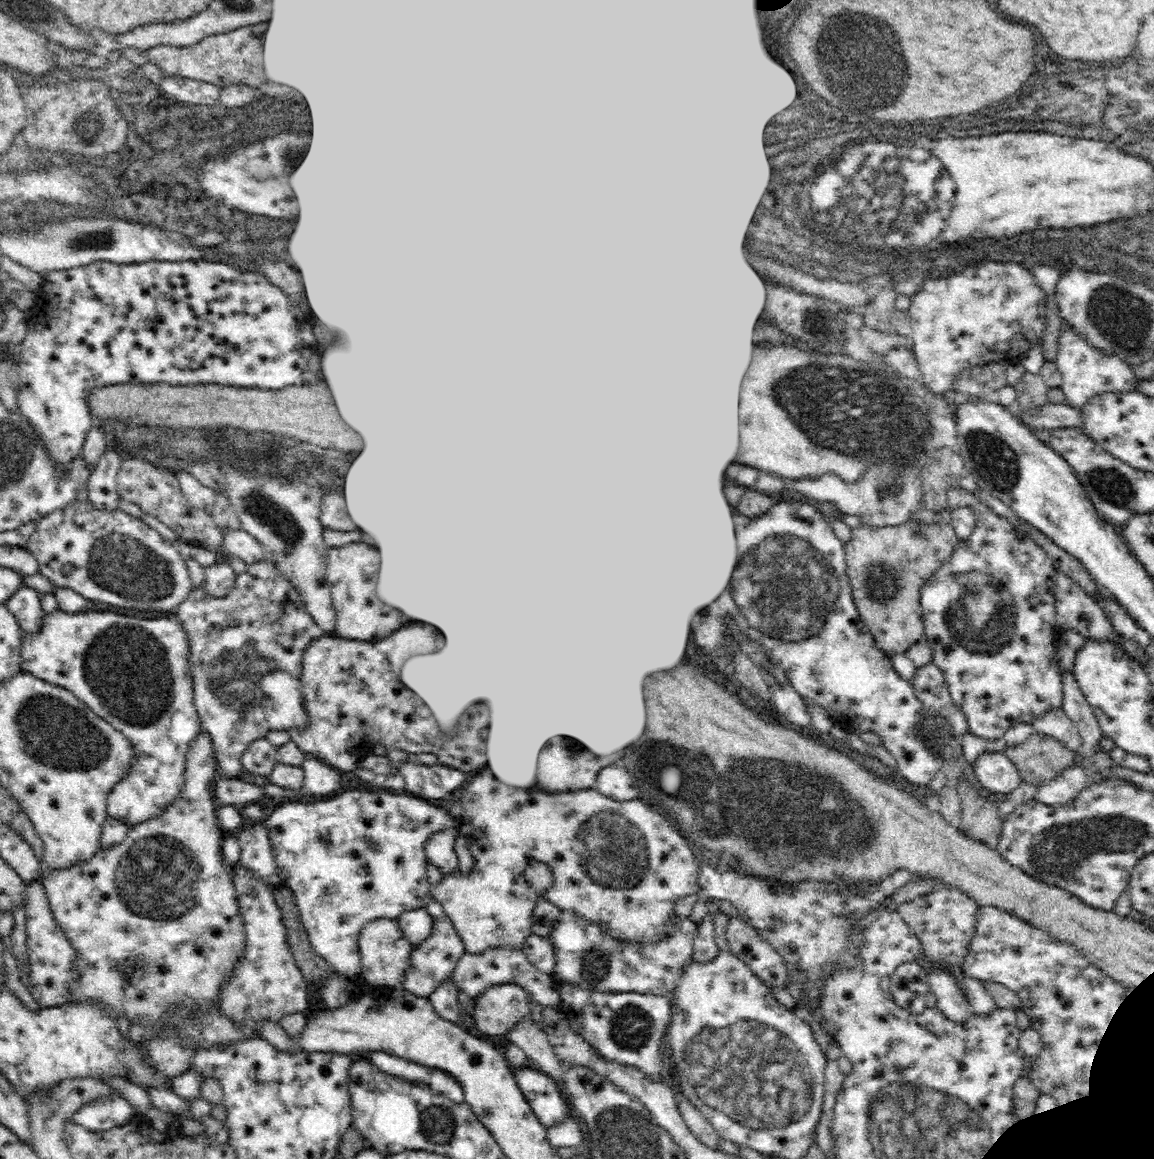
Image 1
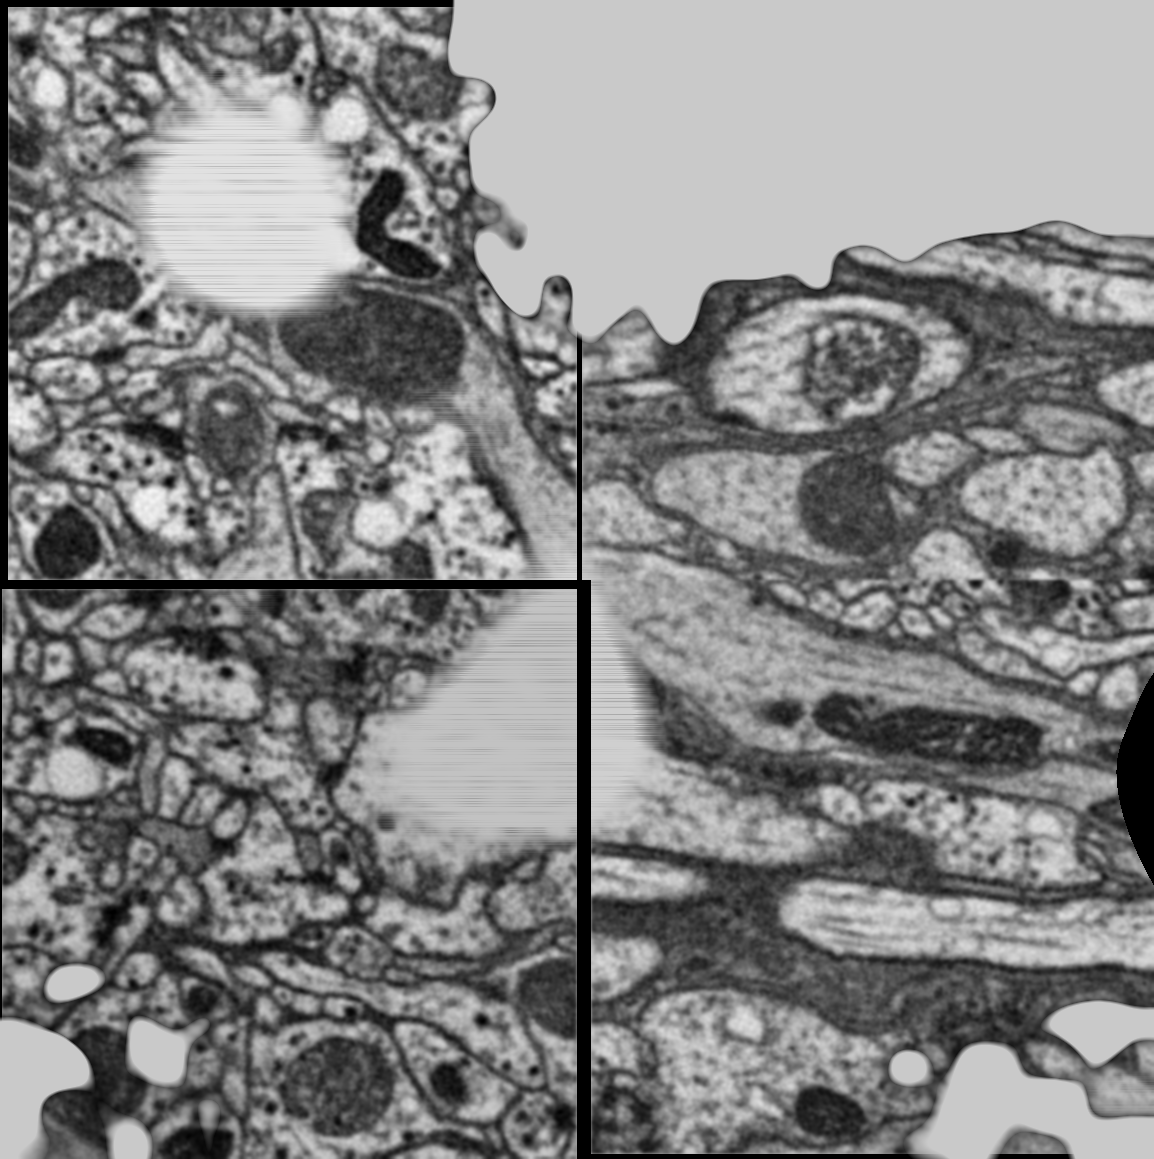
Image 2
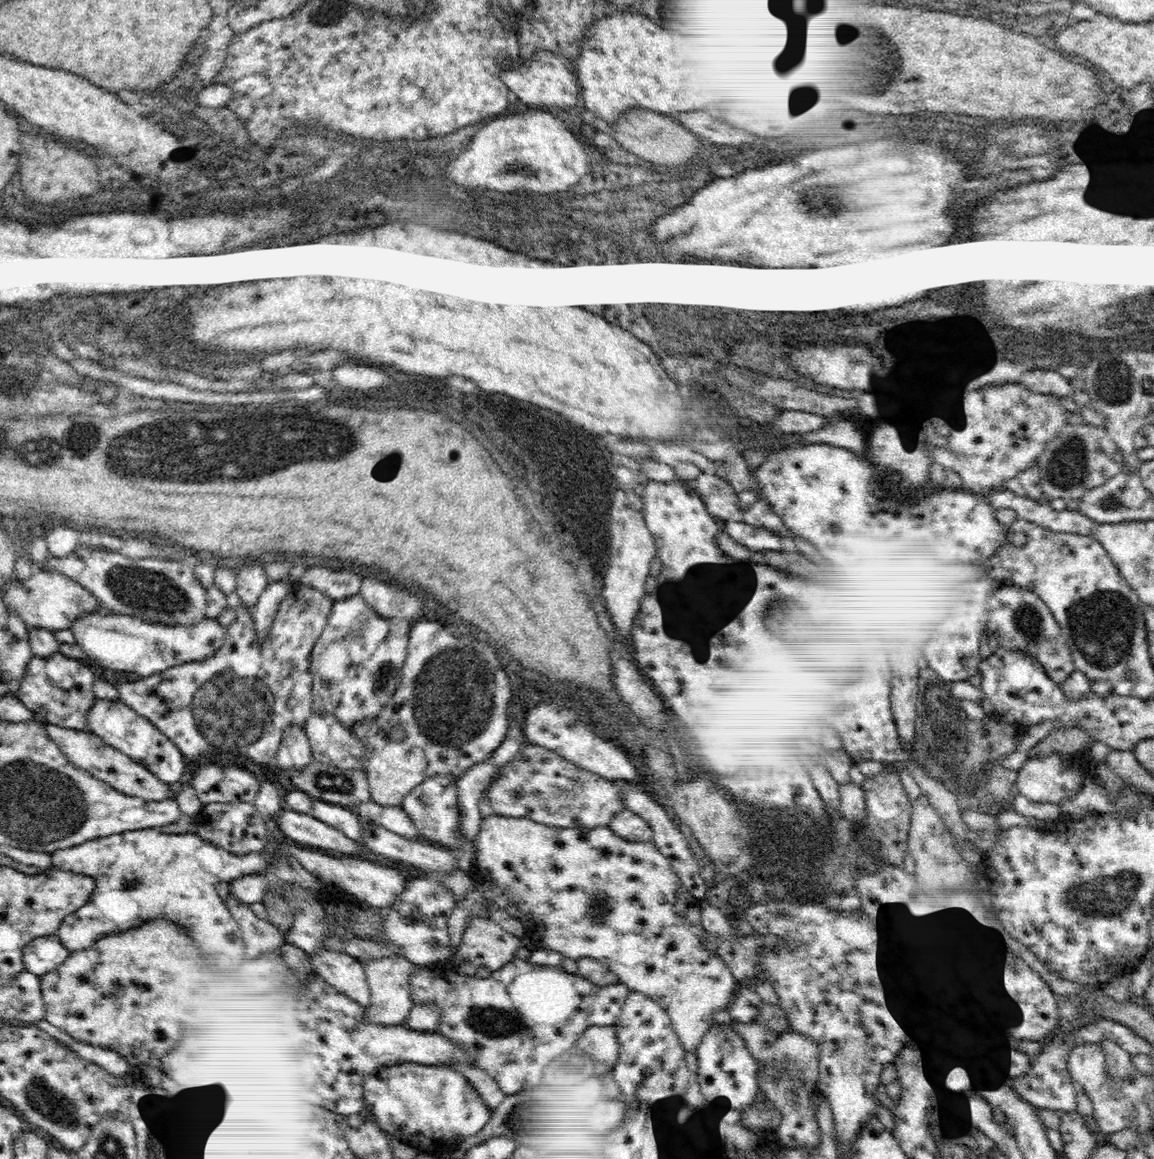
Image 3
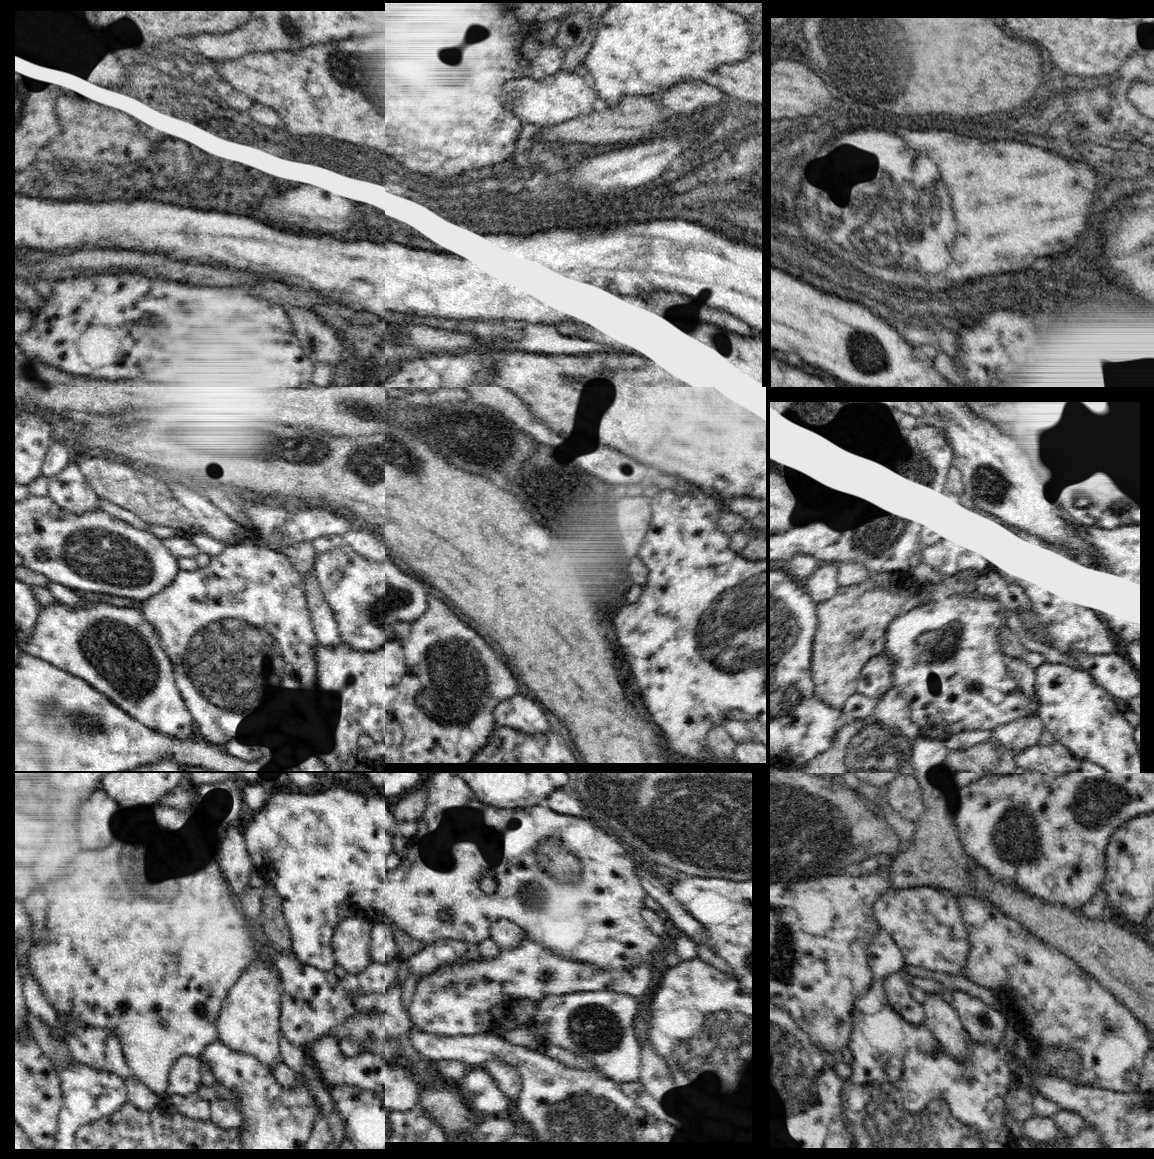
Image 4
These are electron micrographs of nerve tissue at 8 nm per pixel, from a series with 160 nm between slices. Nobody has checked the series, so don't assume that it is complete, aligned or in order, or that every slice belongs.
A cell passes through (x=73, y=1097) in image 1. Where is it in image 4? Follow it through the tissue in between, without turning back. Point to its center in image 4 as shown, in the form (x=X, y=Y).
(x=36, y=1090)

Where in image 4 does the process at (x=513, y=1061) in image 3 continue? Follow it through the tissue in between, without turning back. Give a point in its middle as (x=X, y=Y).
(x=467, y=997)

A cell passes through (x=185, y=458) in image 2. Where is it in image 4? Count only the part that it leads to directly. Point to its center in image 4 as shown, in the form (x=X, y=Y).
(x=890, y=709)

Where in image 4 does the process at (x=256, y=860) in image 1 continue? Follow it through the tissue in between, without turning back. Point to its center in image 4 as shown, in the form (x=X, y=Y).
(x=235, y=861)

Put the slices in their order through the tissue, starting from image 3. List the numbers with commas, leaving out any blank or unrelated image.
3, 2, 4, 1

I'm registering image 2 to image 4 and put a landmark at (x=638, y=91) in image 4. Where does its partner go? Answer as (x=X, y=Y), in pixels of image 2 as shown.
(x=1091, y=470)

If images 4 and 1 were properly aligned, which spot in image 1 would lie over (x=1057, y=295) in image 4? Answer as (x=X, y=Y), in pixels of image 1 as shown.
(x=1047, y=262)

